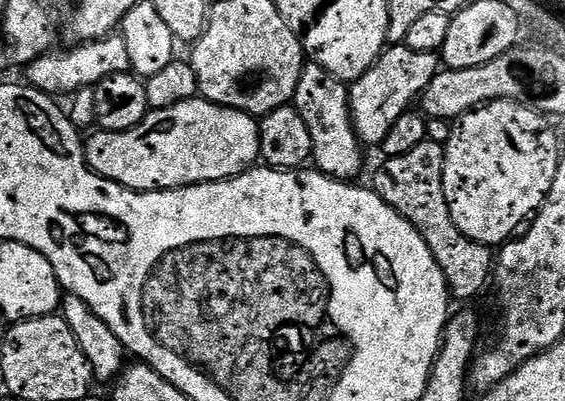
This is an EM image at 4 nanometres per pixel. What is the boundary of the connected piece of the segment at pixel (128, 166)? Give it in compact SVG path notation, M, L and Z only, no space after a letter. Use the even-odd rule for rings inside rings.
M194 98L187 102L179 102L179 106L152 109L131 130L123 130L122 132L94 131L92 133L94 136L90 140L88 137L84 141L85 160L95 174L99 174L119 186L129 188L132 192L160 192L167 188L187 188L191 184L212 184L215 180L230 180L233 176L240 176L242 172L250 171L258 163L261 151L259 150L259 130L257 125L258 121L245 112L240 112L234 108L224 108L204 98Z

